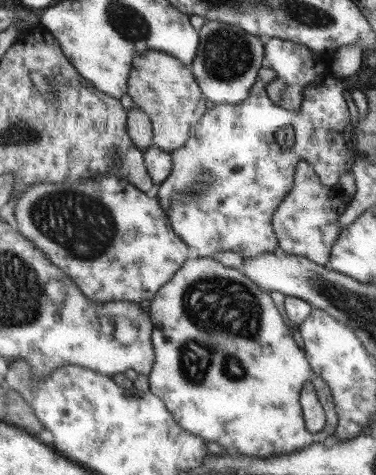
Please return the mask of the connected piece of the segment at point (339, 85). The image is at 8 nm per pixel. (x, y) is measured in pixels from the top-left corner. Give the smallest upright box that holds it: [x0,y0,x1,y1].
[156,67,358,258]

